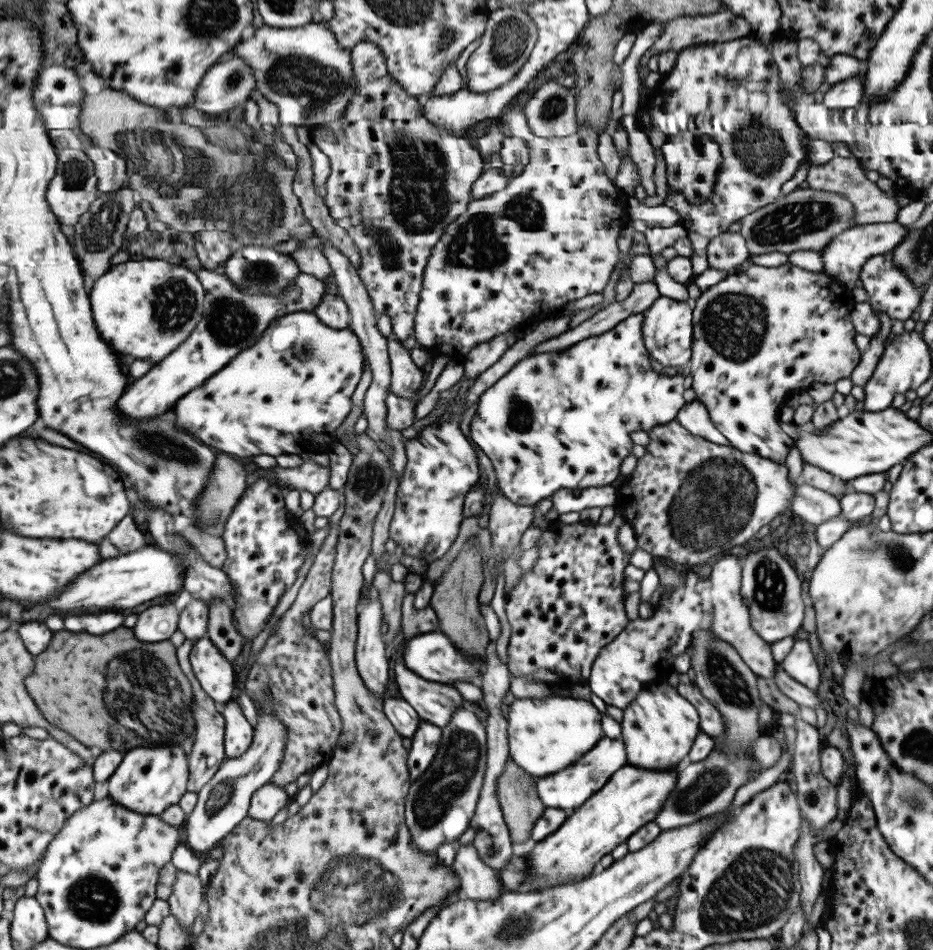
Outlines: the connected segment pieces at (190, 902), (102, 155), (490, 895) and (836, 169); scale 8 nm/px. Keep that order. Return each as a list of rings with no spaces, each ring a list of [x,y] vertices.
[[[177,871],[171,896],[167,898],[170,914],[185,932],[191,934],[191,927],[202,897],[202,886],[197,875]]]
[[[89,144],[83,149],[84,155],[92,163],[96,177],[96,189],[99,193],[110,193],[126,185],[126,164],[111,149]]]
[[[472,843],[456,846],[455,859],[450,868],[457,874],[460,899],[495,900],[504,893],[498,875],[479,860]]]
[[[832,157],[823,165],[809,165],[806,173],[806,182],[811,190],[821,190],[821,192],[833,192],[843,195],[849,202],[853,203],[854,224],[869,224],[891,222],[895,220],[897,207],[895,203],[895,194],[885,194],[876,184],[869,182],[865,177],[866,172],[860,167],[858,160],[853,157]]]

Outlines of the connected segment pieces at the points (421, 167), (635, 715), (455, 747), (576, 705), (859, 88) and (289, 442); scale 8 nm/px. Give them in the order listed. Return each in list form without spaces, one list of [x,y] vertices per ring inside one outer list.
[[[367,40],[357,43],[350,50],[350,59],[354,78],[354,95],[350,98],[351,101],[345,105],[340,116],[343,126],[339,126],[336,122],[321,123],[321,125],[327,125],[331,129],[335,136],[334,142],[316,145],[329,161],[330,171],[327,181],[324,183],[325,194],[323,201],[332,221],[345,230],[347,236],[351,237],[353,244],[357,247],[359,264],[356,268],[356,273],[367,291],[369,300],[372,302],[372,309],[377,316],[380,314],[389,316],[392,333],[396,335],[398,340],[405,340],[405,338],[409,338],[409,335],[413,334],[413,317],[419,300],[418,294],[422,289],[423,267],[426,265],[427,257],[430,255],[435,242],[444,234],[444,228],[447,226],[447,223],[453,222],[466,209],[467,203],[471,200],[471,184],[477,180],[477,176],[483,170],[483,163],[477,151],[469,143],[467,135],[461,137],[451,136],[447,130],[437,128],[423,116],[422,106],[419,105],[416,97],[409,96],[402,89],[402,86],[391,78],[386,69],[384,56],[375,45],[367,42]]]
[[[663,678],[639,690],[635,698],[628,702],[622,711],[621,721],[618,722],[620,724],[620,736],[625,747],[628,764],[636,767],[649,770],[675,768],[682,760],[685,760],[695,735],[700,731],[698,712],[695,707],[687,702],[686,698],[677,694],[676,688],[670,686]]]
[[[458,706],[447,724],[440,728],[440,741],[431,764],[421,776],[411,780],[408,793],[404,798],[404,821],[407,825],[411,842],[424,853],[435,853],[439,844],[455,844],[459,836],[469,827],[477,799],[480,795],[486,765],[486,732],[479,718],[471,711]]]
[[[549,695],[545,698],[516,698],[505,712],[508,756],[532,777],[550,776],[591,750],[602,737],[600,712],[591,701]]]
[[[855,75],[830,85],[821,105],[829,110],[853,108],[862,102],[864,76]]]
[[[295,311],[289,314],[284,314],[274,321],[271,321],[265,330],[260,334],[260,337],[251,343],[251,346],[240,350],[223,368],[214,372],[207,381],[201,383],[201,386],[195,386],[195,389],[187,394],[183,394],[179,400],[171,407],[175,415],[175,427],[188,432],[199,443],[215,450],[223,452],[225,455],[233,457],[255,457],[260,454],[276,457],[280,454],[305,454],[307,451],[315,450],[317,446],[327,446],[336,440],[334,436],[337,428],[341,426],[343,420],[349,414],[352,408],[351,398],[357,383],[359,383],[363,370],[363,354],[358,338],[347,328],[335,329],[325,326],[311,311]]]

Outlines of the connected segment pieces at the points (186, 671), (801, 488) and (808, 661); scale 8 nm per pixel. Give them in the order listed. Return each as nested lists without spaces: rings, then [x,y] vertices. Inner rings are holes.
[[[189,639],[176,648],[176,660],[181,672],[187,677],[192,690],[192,703],[190,706],[191,718],[194,720],[193,744],[187,757],[188,779],[186,790],[197,792],[213,776],[219,765],[226,758],[224,753],[224,720],[220,715],[219,707],[214,703],[207,693],[200,687],[198,680],[194,677],[192,668],[188,662],[189,651],[194,642]]]
[[[798,480],[790,510],[803,521],[817,527],[840,514],[839,498]]]
[[[804,635],[795,637],[791,650],[781,660],[779,666],[797,683],[816,692],[820,681],[820,672],[815,664],[813,653]]]

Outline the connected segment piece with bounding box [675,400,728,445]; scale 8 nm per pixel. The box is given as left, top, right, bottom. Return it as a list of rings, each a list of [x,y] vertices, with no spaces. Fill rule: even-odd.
[[[697,400],[684,404],[677,412],[675,421],[691,434],[719,445],[728,445],[726,438],[713,427],[705,406]]]

